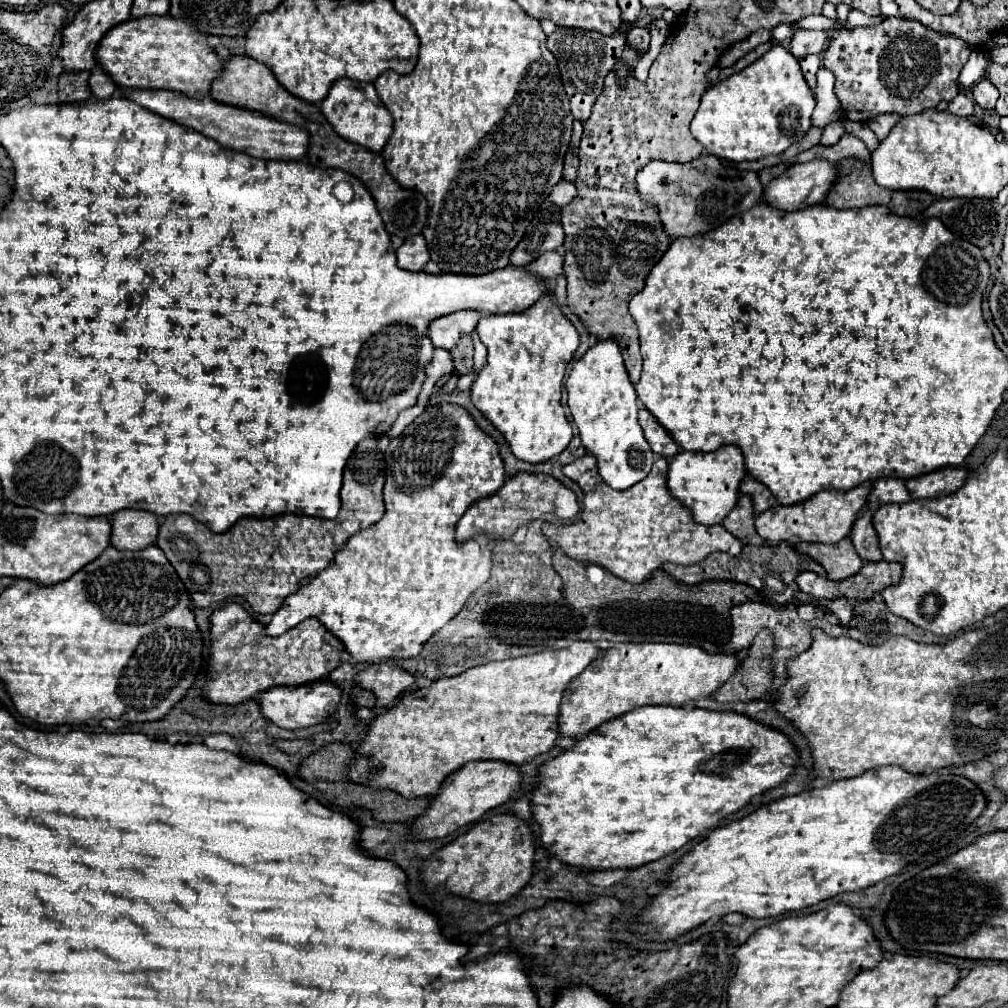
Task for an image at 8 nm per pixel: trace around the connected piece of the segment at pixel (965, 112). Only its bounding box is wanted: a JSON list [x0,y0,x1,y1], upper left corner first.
[948,94,974,116]

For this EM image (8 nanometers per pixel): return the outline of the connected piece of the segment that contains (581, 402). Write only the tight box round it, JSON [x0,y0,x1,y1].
[566,340,654,490]

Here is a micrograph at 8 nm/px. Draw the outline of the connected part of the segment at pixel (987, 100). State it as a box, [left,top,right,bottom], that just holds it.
[972,78,998,110]

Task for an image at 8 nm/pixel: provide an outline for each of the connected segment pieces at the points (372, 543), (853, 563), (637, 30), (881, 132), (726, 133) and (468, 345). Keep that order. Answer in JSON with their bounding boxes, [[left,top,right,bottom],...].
[[266,404,506,662],[796,536,864,580],[628,26,650,50],[866,114,900,140],[690,44,814,162],[450,336,472,374]]

